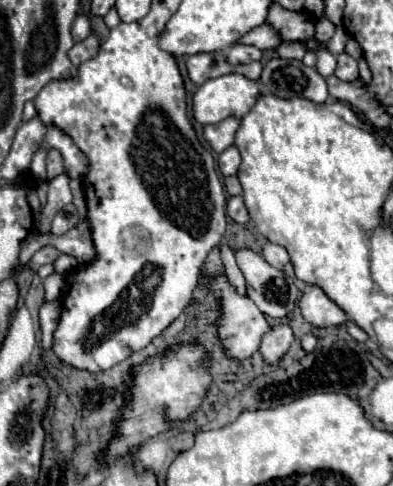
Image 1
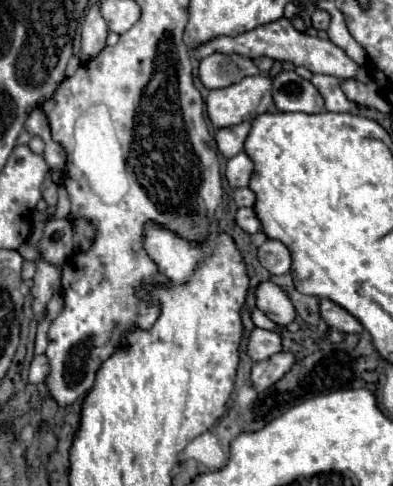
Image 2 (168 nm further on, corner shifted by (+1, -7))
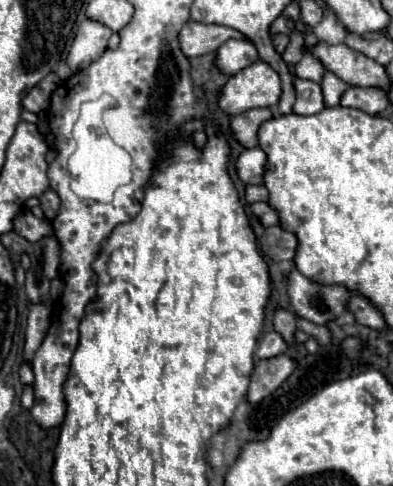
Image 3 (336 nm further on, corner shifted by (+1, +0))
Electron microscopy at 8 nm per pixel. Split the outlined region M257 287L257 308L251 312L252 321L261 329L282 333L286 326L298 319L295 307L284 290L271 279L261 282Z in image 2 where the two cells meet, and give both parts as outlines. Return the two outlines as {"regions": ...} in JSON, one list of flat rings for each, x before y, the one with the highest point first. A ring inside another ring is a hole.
{"regions":[[[271,279,261,282,257,287,255,291,257,308,281,329,284,330,286,326,298,319,288,295]],[[254,308,251,312,251,319,254,321,257,327,260,327,261,329,267,329,267,331,275,331,275,333,282,333,283,329,281,327,274,323,274,321,271,321,269,317,266,317,262,311,260,311,258,308]]]}

